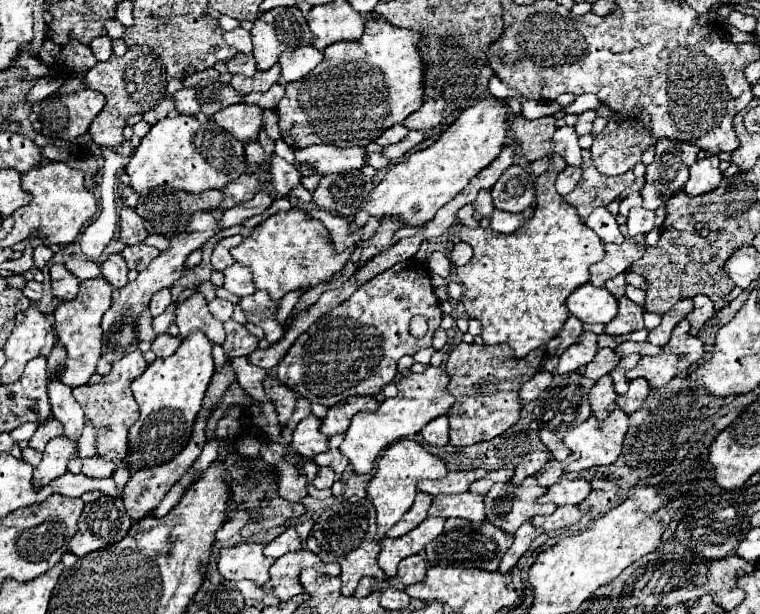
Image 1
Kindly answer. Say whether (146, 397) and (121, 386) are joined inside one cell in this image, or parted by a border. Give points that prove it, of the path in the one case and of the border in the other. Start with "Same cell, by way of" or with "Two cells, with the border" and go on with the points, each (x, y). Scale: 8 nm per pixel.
Two cells, with the border (128, 449), (129, 429), (137, 422), (140, 415), (139, 404), (135, 401), (135, 396), (131, 391), (131, 383), (147, 369), (148, 364)

